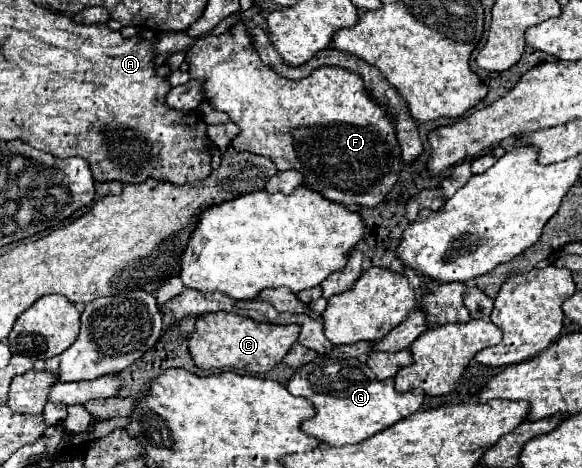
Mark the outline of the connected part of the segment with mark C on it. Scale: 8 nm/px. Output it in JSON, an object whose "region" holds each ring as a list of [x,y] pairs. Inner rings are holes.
{"region":[[[207,312],[195,322],[195,332],[189,338],[189,354],[197,368],[203,370],[223,370],[231,368],[247,374],[265,374],[277,366],[289,348],[299,338],[299,326],[279,326],[269,322],[255,322],[231,312]]]}

